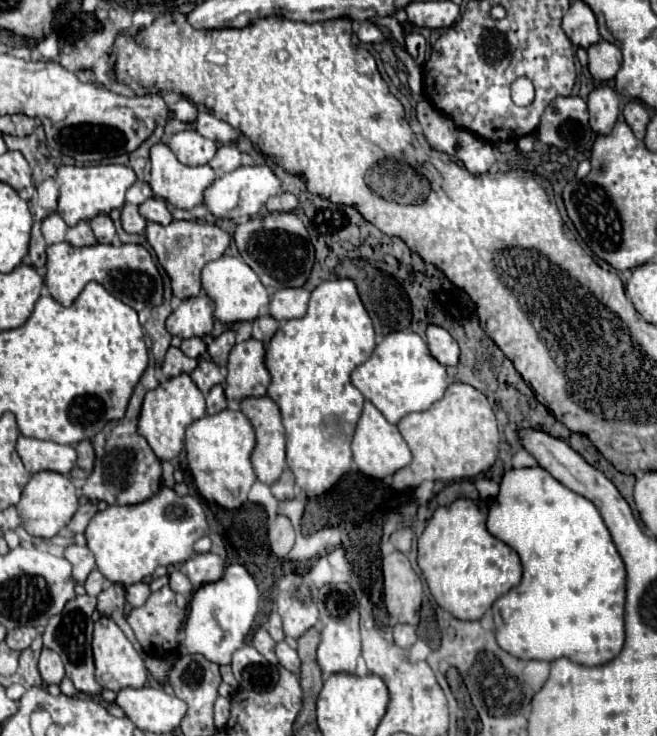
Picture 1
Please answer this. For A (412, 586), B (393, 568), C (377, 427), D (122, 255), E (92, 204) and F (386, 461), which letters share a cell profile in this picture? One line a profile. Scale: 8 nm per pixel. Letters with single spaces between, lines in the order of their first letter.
A B
C F
D
E

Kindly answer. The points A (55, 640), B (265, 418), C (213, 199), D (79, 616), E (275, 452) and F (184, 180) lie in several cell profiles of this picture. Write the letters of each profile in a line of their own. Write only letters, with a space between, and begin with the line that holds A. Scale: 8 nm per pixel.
A D
B E
C
F

